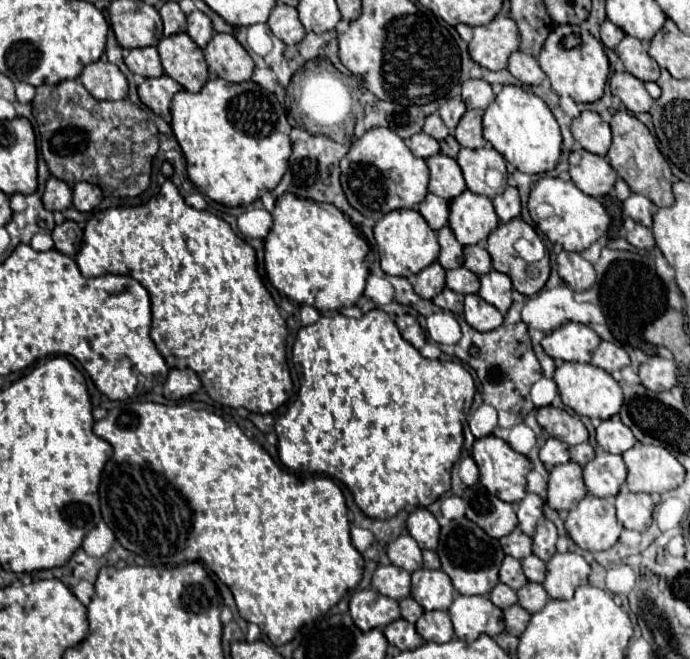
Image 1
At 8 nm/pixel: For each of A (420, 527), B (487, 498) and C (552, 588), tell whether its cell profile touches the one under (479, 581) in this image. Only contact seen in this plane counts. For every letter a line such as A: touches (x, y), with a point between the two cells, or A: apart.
A: touches (439, 536)
B: touches (481, 528)
C: apart

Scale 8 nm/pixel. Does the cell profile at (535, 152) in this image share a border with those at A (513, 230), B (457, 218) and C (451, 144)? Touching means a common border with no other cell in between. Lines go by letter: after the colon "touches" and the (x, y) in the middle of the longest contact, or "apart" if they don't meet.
A: apart
B: apart
C: apart

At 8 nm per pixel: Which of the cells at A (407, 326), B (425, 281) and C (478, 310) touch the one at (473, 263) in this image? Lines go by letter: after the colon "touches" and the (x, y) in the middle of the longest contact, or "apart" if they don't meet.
A: apart
B: apart
C: apart

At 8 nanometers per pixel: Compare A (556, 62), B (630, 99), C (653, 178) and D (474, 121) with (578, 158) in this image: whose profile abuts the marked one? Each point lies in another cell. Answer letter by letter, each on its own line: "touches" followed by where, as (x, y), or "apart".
A: apart
B: apart
C: touches (611, 166)
D: apart

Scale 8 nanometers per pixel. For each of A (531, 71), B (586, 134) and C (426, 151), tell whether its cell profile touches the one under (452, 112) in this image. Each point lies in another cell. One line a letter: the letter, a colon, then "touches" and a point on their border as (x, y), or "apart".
A: apart
B: apart
C: apart

